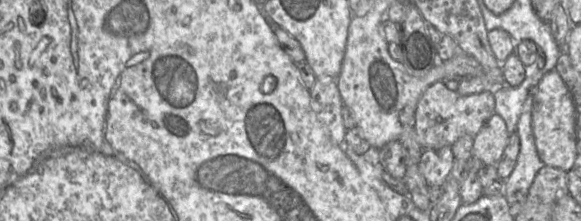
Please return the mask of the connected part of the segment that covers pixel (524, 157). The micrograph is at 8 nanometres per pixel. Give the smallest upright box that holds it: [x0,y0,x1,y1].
[505,93,545,205]

